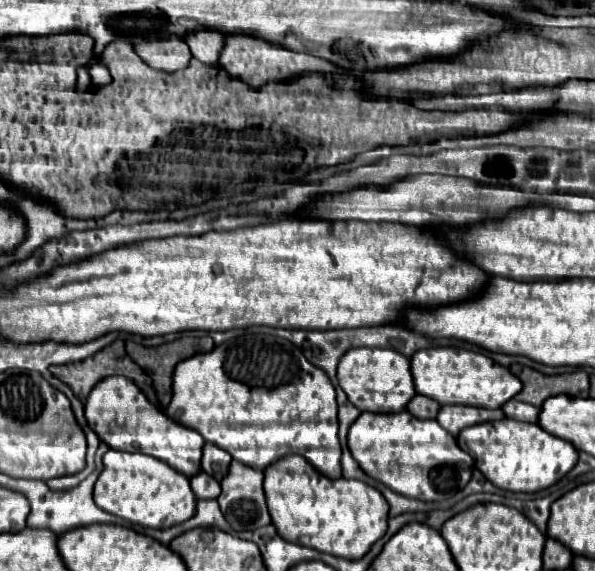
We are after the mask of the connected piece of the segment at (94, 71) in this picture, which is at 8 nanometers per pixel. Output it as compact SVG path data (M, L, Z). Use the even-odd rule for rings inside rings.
M96 62L96 64L92 64L90 68L88 68L88 76L90 76L90 80L92 80L92 84L94 86L104 86L104 84L108 84L112 78L110 78L110 72L108 72L108 68L104 66L104 64L100 64L100 62Z

